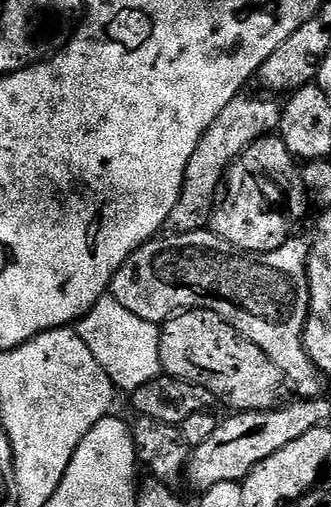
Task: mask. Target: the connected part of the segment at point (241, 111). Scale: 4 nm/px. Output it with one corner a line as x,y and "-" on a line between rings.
241,95
230,99
230,103
226,103
218,119
214,119
214,123
210,123
210,127
202,135
194,155
190,155
190,163
186,167
178,203
174,203
174,211
168,217
168,225
171,228
174,227
173,230
176,233
195,233
207,230
218,204
218,194
225,184
226,174
232,168
233,163
254,142
275,134
279,130
281,102
268,95
260,96
264,97

